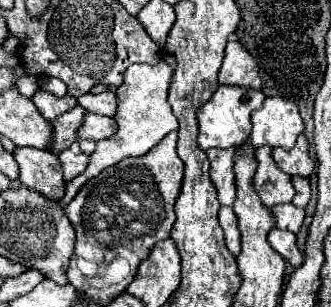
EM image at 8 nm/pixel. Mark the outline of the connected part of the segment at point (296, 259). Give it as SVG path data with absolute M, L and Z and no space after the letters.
M275 227L275 229L271 229L267 241L293 269L297 269L303 263L303 255L299 253L299 249L295 245L295 235L291 231L279 231Z

